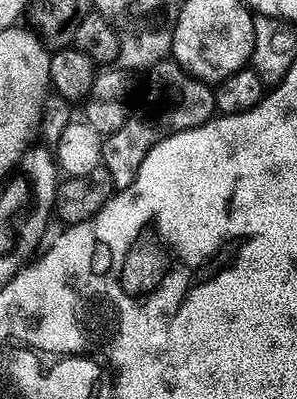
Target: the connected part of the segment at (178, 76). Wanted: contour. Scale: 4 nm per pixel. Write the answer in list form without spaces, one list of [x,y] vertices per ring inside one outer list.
[[[161,60],[149,67],[150,103],[139,114],[131,113],[118,131],[105,135],[102,145],[101,169],[108,172],[115,191],[128,188],[136,180],[136,172],[144,156],[160,140],[179,130],[203,126],[215,117],[214,92],[209,85],[193,78],[173,60]]]

